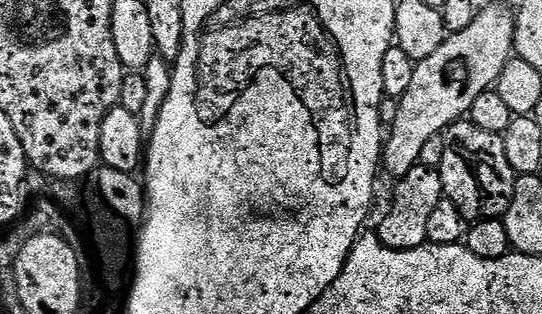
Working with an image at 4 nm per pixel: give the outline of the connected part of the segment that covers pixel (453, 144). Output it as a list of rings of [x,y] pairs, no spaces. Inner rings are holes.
[[[468,118],[449,124],[440,137],[442,161],[436,164],[442,179],[445,199],[451,200],[467,222],[496,220],[505,217],[512,202],[516,174],[508,166],[501,136],[492,130],[480,130]]]

